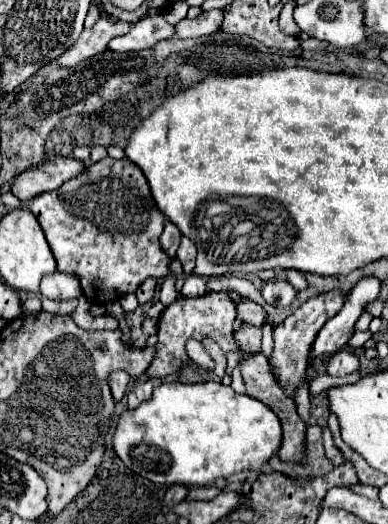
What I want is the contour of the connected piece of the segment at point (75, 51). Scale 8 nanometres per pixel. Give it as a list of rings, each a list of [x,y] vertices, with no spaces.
[[[99,17],[99,21],[91,29],[85,29],[81,39],[77,39],[75,45],[71,45],[57,59],[57,63],[59,63],[61,69],[71,69],[71,67],[75,67],[77,63],[81,63],[85,59],[107,51],[109,41],[117,35],[127,33],[127,31],[129,31],[129,23],[111,23],[105,17]]]

